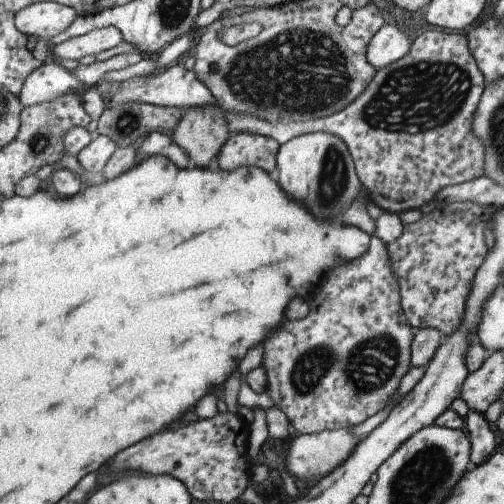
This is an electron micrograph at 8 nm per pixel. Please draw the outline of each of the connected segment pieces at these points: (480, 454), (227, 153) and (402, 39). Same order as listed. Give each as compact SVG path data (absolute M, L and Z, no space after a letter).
M468 410L465 420L466 428L468 428L467 436L471 442L470 464L472 468L476 468L476 464L482 464L488 456L494 453L494 433L490 430L484 414L476 410Z
M231 132L222 154L218 167L224 170L238 170L248 166L260 166L275 174L279 169L279 152L283 145L276 138L252 134L252 132Z
M391 18L368 44L367 57L377 69L380 69L406 56L412 46L413 41L398 28L397 21Z

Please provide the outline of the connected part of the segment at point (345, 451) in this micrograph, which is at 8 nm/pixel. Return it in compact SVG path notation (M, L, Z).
M352 427L340 428L340 430L323 430L316 434L301 434L295 439L291 439L288 448L288 458L286 472L294 478L304 480L304 482L314 483L323 478L328 472L340 467L348 456L354 454L355 448L359 446L360 439L356 438L352 432Z

